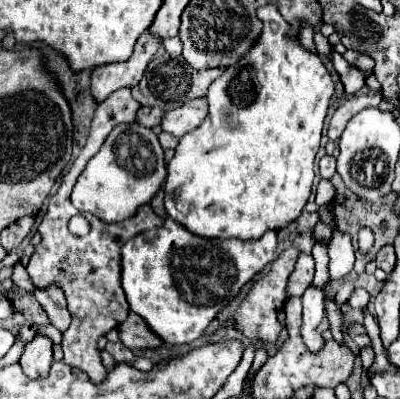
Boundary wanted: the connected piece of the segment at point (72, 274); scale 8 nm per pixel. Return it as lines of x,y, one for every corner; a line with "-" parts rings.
121,89
109,95
103,103
99,103
91,129
87,135
87,143
81,149
79,157
71,165
69,173
63,175
61,187
57,193
51,197
49,209
43,217
43,221
37,227
37,233
41,235
41,243
35,247
35,255
31,255
27,273
31,275
31,281
39,289
47,289
51,285
59,287
65,293
67,299
67,309
71,313
71,325
69,331
63,333
63,361
69,367
81,369
87,373
89,381
93,383
103,383
107,377
107,369
101,363
101,351
97,349
97,341
101,335
107,335
111,329
115,329
119,323
123,323
129,315
129,303
125,299
125,291
121,287
121,247
133,239
133,235
139,235
141,231
149,231
153,227
159,227
163,223
161,217
153,213
149,205
143,205
135,217
121,221
121,223
103,223
95,215
85,215
91,231
85,237
71,235
67,229
67,223
73,215
77,215
77,209
71,205
71,189
89,163
89,159
101,149
101,143
105,137
111,133
111,129
119,123
129,123
135,121
135,115
139,111
139,103
131,97
131,89

